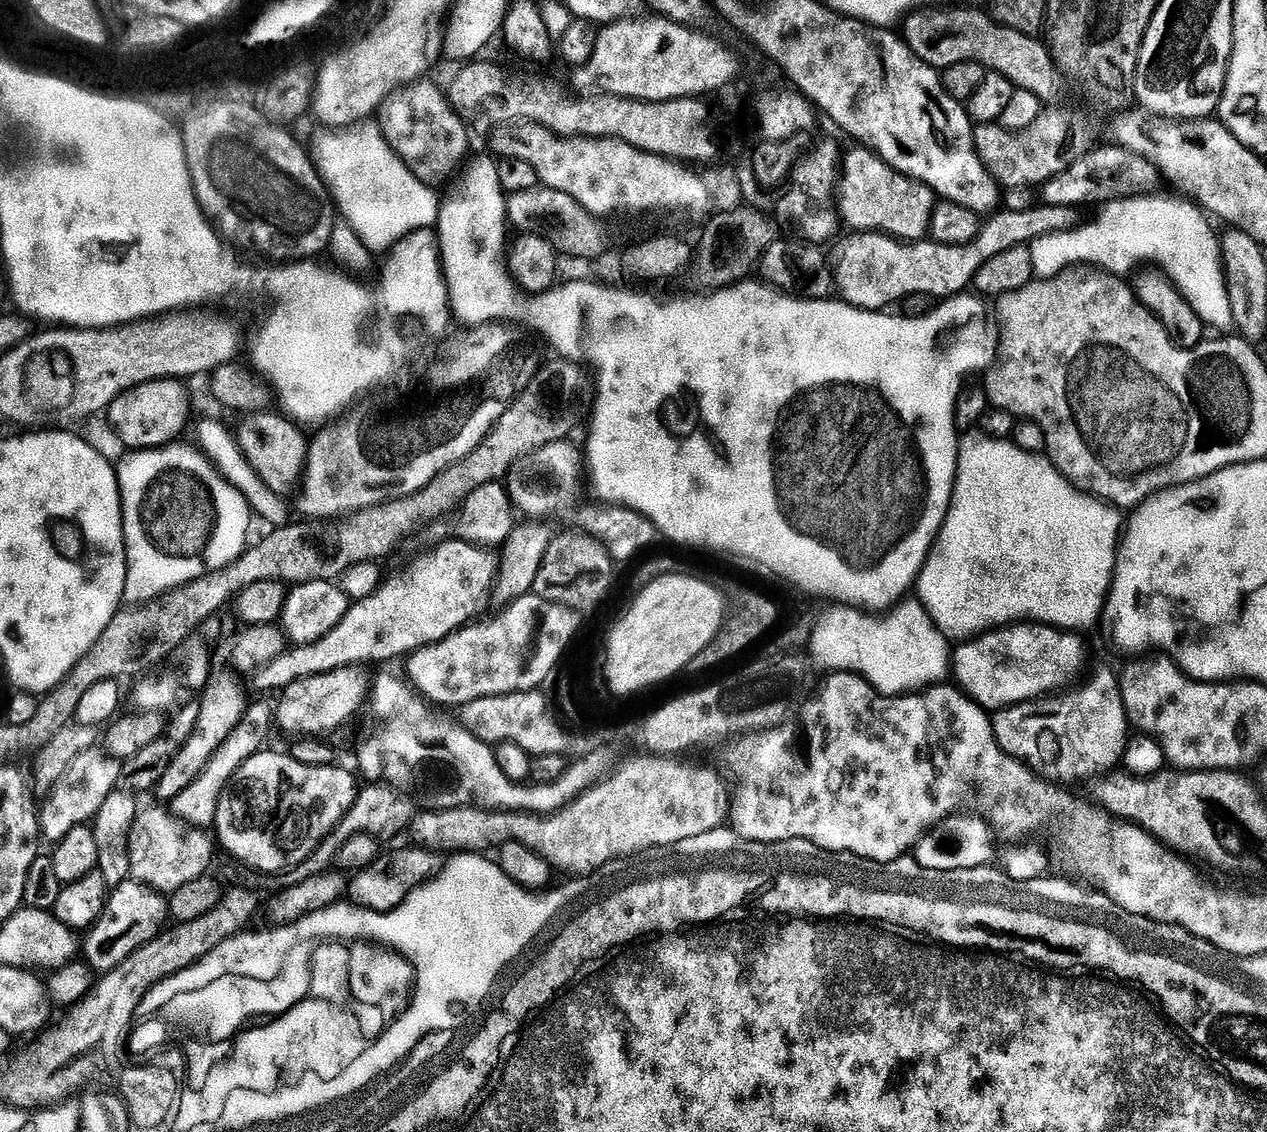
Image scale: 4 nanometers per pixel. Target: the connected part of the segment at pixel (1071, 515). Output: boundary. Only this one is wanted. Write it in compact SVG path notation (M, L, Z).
M968 430L959 437L959 442L952 501L944 524L936 534L936 541L932 543L932 549L928 552L914 585L915 591L920 591L918 599L928 612L929 618L948 638L971 638L993 626L1008 626L1013 622L1035 622L1061 630L1080 630L1078 628L1088 628L1095 620L1099 621L1104 615L1104 604L1108 601L1112 576L1116 572L1116 553L1120 550L1122 539L1121 509L1081 492L1052 465L1047 455L1022 450L1012 443L1011 439L999 440L979 430Z

